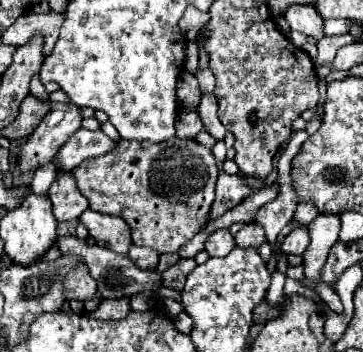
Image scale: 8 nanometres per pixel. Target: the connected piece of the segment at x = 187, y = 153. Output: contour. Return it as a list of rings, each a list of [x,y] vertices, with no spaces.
[[[179,137],[167,143],[121,139],[113,153],[83,161],[73,169],[77,187],[93,211],[121,217],[133,229],[135,245],[155,247],[159,253],[177,253],[205,227],[215,199],[217,173],[215,157],[207,147]]]

